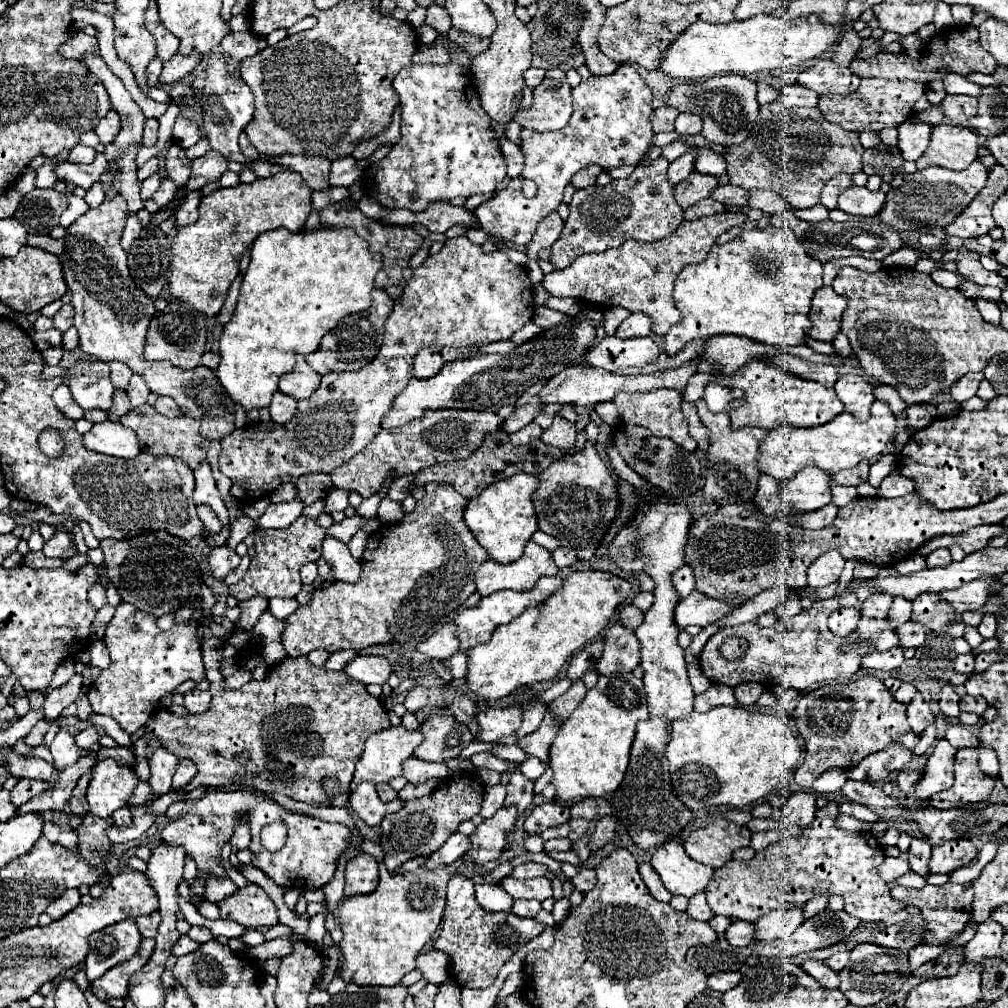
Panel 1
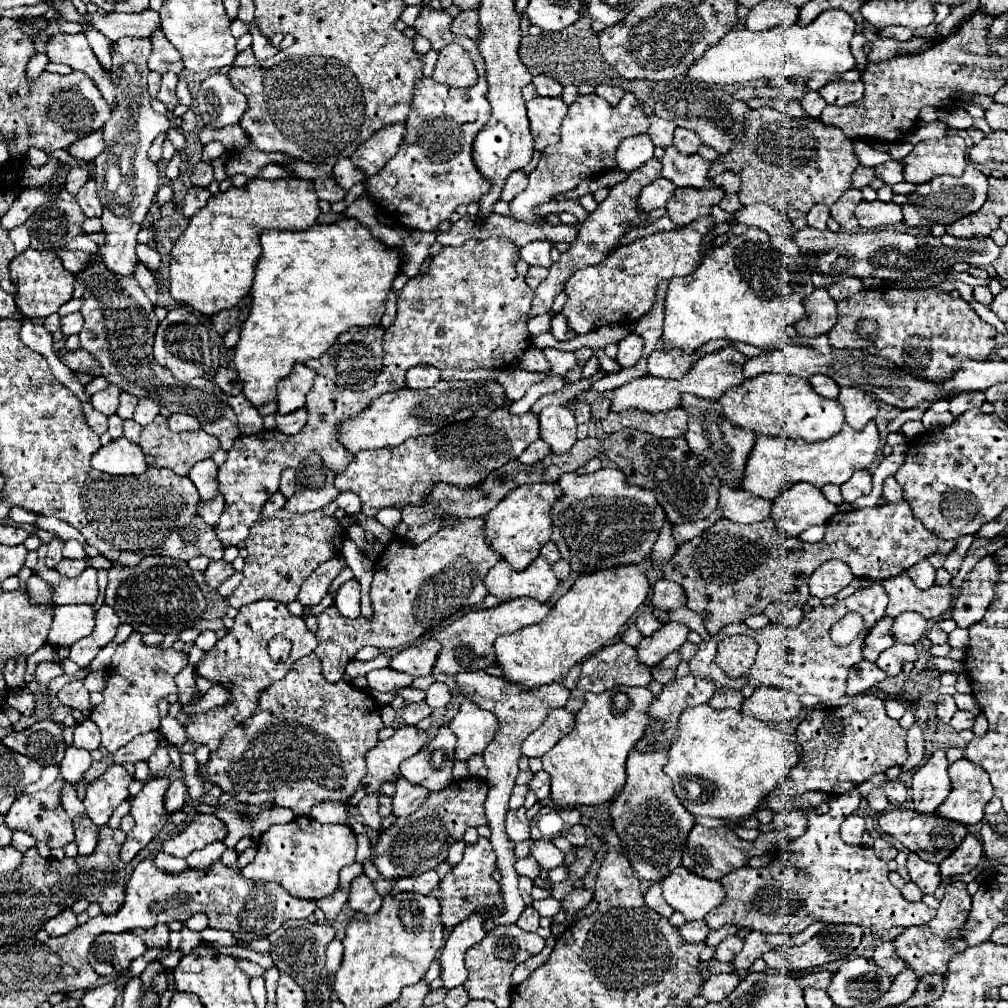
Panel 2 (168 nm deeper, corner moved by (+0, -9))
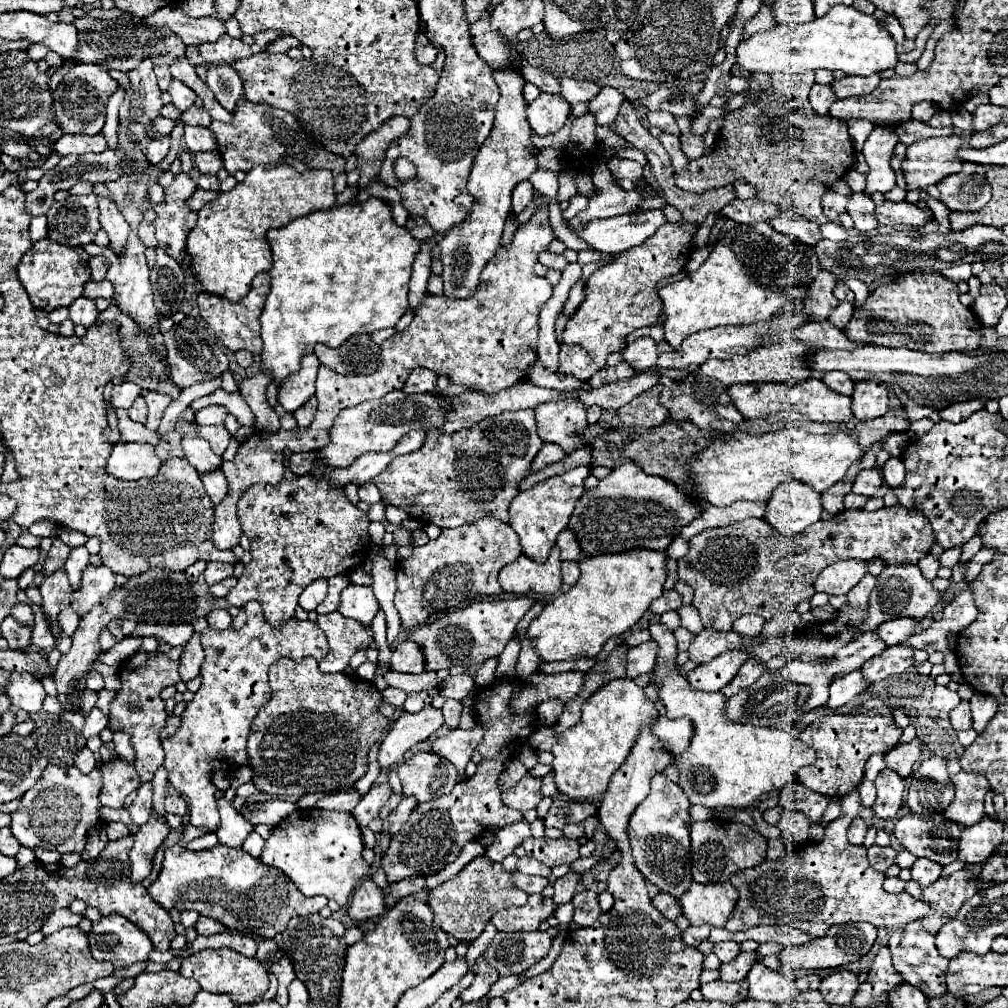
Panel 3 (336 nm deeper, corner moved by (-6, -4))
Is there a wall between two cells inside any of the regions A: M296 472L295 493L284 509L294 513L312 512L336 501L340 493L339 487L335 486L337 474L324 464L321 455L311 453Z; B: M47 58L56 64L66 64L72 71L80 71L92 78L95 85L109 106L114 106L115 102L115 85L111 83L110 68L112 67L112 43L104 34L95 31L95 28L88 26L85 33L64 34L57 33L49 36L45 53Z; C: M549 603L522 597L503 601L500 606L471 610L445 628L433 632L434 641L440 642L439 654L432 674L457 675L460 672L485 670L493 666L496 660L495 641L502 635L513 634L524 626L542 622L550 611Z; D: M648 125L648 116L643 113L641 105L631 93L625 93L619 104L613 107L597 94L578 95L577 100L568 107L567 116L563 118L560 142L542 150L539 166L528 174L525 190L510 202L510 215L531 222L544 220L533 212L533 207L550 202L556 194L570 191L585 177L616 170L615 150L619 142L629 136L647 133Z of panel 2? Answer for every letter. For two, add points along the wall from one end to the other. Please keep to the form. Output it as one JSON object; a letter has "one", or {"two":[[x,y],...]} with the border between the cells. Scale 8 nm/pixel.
{"A":"one","B":{"two":[[84,33],[97,61],[109,72]]},"C":"one","D":"one"}

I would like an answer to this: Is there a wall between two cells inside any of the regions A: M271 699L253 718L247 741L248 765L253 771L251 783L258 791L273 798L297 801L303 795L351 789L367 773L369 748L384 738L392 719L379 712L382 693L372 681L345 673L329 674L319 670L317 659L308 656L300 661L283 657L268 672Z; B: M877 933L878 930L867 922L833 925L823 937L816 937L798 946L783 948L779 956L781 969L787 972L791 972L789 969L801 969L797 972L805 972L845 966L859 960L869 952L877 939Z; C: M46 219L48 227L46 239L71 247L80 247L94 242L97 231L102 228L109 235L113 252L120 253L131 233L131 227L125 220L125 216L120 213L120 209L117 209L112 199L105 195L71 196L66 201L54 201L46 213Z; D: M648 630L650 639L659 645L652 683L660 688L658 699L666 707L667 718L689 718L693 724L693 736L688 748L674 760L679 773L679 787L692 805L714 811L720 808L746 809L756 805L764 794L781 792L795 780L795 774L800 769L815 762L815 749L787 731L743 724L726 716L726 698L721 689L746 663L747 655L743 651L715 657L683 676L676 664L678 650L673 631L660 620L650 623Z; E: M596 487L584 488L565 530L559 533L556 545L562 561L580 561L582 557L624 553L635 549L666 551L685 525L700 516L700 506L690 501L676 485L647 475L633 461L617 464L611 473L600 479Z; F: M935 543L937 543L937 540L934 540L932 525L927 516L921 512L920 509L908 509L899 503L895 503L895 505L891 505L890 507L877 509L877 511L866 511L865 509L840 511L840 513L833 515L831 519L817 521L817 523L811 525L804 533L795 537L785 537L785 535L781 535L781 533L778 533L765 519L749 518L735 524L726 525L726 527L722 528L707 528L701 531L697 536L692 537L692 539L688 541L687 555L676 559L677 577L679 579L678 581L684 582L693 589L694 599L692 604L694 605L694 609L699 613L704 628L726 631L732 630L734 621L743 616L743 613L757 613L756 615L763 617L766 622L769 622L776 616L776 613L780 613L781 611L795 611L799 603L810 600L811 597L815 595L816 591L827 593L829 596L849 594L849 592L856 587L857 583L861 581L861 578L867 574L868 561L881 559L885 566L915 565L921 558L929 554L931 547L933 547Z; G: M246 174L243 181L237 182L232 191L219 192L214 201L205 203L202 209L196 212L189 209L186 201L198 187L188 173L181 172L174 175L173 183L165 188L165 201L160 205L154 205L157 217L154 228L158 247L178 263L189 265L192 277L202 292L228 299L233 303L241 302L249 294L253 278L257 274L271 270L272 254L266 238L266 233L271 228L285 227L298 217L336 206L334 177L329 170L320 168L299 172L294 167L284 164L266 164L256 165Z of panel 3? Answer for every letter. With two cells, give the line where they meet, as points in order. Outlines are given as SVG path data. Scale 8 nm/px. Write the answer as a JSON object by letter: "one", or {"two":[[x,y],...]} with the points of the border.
{"A":"one","B":"one","C":{"two":[[96,196],[99,211],[97,219],[101,227]]},"D":{"two":[[686,676],[686,683],[694,689],[706,692],[720,691]]},"E":{"two":[[566,529],[568,528],[574,534],[583,556]]},"F":{"two":[[866,562],[848,558],[829,564],[812,582],[816,590]]},"G":{"two":[[197,212],[197,220],[186,236],[185,241],[184,250],[189,257],[189,264]]}}

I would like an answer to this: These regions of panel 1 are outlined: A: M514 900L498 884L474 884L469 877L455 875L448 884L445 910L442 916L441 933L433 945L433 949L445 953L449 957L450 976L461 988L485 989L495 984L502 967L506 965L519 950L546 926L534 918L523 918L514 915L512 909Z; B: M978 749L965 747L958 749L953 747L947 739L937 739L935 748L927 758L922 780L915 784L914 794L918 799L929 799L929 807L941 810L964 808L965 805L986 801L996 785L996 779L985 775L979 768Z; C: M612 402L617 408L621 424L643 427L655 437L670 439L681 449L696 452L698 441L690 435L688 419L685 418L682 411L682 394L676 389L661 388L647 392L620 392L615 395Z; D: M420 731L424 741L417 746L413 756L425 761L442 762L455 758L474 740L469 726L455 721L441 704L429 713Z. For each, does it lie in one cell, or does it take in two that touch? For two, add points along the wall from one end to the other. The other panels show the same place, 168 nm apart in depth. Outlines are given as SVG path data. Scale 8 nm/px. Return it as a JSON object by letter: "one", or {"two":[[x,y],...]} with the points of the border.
{"A":{"two":[[475,884],[473,888],[476,900],[486,910],[509,912]]},"B":{"two":[[957,750],[953,760],[951,785],[945,790],[935,793],[929,799]]},"C":"one","D":"one"}

